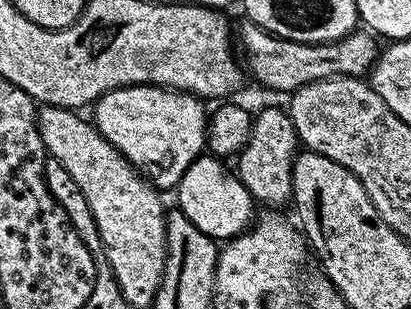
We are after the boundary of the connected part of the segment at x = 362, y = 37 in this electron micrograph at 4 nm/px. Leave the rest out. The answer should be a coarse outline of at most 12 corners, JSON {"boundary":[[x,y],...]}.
{"boundary":[[257,24],[238,28],[253,76],[297,92],[331,76],[367,77],[377,37],[357,30],[303,44]]}

